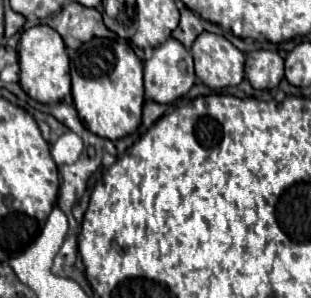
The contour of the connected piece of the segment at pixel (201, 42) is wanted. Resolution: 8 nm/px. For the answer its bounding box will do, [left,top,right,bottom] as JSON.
[192,32,244,88]

